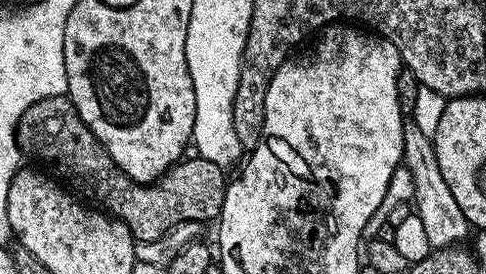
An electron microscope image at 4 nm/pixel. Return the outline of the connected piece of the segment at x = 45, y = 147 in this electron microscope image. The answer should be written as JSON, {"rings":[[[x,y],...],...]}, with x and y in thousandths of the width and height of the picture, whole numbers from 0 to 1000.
{"rings":[[[140,343],[72,369],[39,442],[35,529],[53,569],[70,566],[109,609],[111,642],[144,653],[169,697],[169,715],[193,712],[230,796],[253,803],[282,887],[319,880],[360,821],[385,807],[428,818],[428,799],[444,803],[459,763],[467,650],[442,588],[381,573],[321,668],[280,668],[237,602],[220,544],[163,427]]]}

